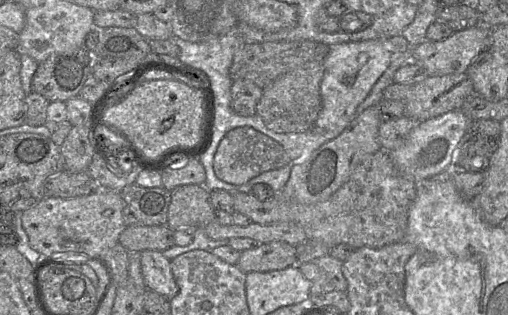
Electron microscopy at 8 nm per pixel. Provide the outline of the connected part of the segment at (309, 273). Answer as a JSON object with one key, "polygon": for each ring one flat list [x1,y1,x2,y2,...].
{"polygon":[[326,255,297,265,311,282,310,296,331,291,347,292,348,282,343,275,342,261]]}

